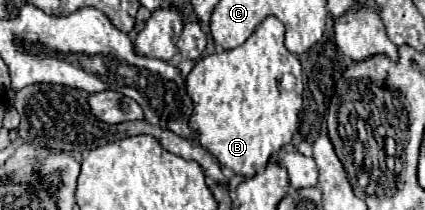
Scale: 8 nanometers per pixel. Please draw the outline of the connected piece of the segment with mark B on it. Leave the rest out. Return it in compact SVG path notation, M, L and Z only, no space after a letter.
M267 17L243 45L199 59L185 79L193 101L189 127L223 167L241 177L261 173L269 157L291 143L299 125L303 70L297 55L285 49L283 35L283 23Z

